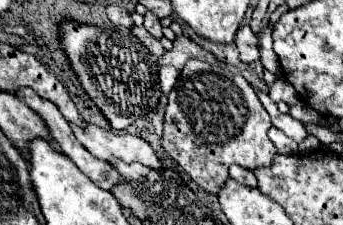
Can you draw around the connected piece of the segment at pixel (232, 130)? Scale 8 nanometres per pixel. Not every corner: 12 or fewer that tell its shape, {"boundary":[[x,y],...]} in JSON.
{"boundary":[[190,59],[162,147],[204,191],[272,163],[272,123],[230,67]]}

